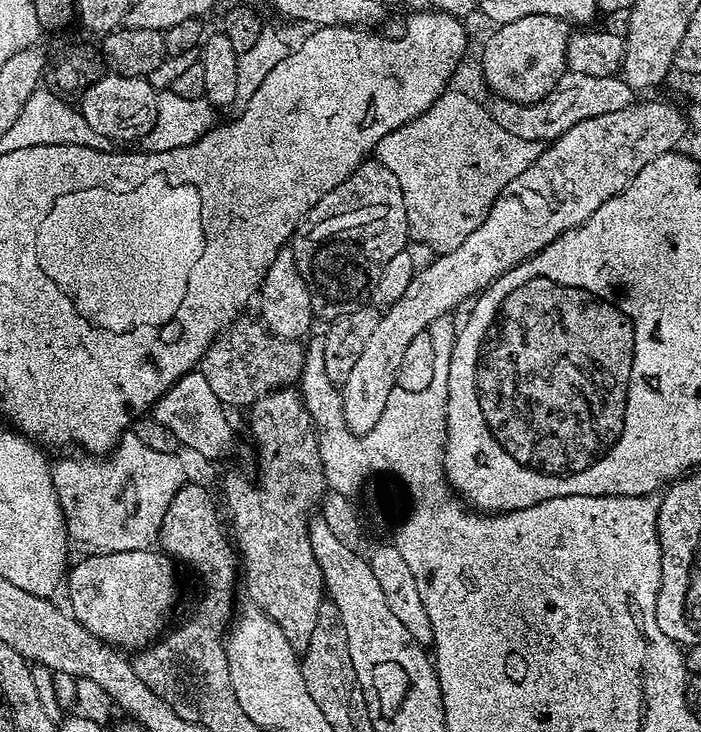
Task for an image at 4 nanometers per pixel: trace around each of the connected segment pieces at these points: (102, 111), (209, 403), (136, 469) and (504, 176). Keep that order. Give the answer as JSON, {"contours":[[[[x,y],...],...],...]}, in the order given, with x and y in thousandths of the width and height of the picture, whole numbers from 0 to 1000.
{"contours":[[[[151,101],[117,127],[111,146],[134,183],[146,183],[161,194],[200,194],[208,183],[214,183],[223,165],[223,127],[224,122],[217,120],[207,105]]],[[[284,505],[268,508],[248,527],[234,531],[233,541],[223,542],[223,551],[215,559],[215,572],[231,577],[248,598],[264,612],[292,623],[297,628],[308,628],[331,607],[331,579],[320,570],[322,555],[300,533],[300,522]]],[[[178,589],[177,594],[170,597],[164,612],[157,620],[144,622],[138,626],[131,620],[113,620],[114,623],[97,623],[93,628],[86,628],[73,635],[74,652],[77,653],[77,669],[83,669],[83,686],[88,691],[88,702],[94,708],[94,719],[97,720],[98,734],[104,739],[108,738],[114,743],[121,743],[126,751],[144,754],[184,754],[185,751],[197,751],[198,754],[215,750],[220,739],[228,731],[228,720],[237,708],[237,697],[243,691],[243,686],[248,686],[248,675],[254,675],[254,669],[265,660],[262,652],[262,639],[257,635],[257,623],[244,617],[233,617],[231,615],[214,615],[214,609],[208,609],[203,604],[197,604],[197,598],[187,590]]],[[[635,123],[599,157],[589,158],[582,169],[566,169],[561,180],[539,194],[534,204],[535,217],[542,220],[568,243],[568,254],[573,254],[573,270],[579,281],[582,314],[589,329],[601,328],[605,333],[633,333],[635,340],[650,339],[665,325],[670,325],[675,311],[688,309],[699,281],[710,270],[710,265],[750,227],[756,227],[776,209],[777,198],[769,191],[752,191],[728,183],[728,178],[716,178],[690,148],[673,131],[660,131],[656,126]]]]}

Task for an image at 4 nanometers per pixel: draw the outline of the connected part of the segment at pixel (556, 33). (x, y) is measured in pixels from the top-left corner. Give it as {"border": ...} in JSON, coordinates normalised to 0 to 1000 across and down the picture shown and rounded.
{"border":[[[750,19],[750,25],[733,25],[718,29],[713,38],[690,60],[690,72],[685,77],[685,93],[690,97],[690,109],[696,120],[715,137],[730,137],[735,142],[760,142],[785,123],[796,112],[796,107],[807,97],[810,81],[807,79],[807,63],[813,48],[813,33],[809,27],[797,27],[785,19]]]}

